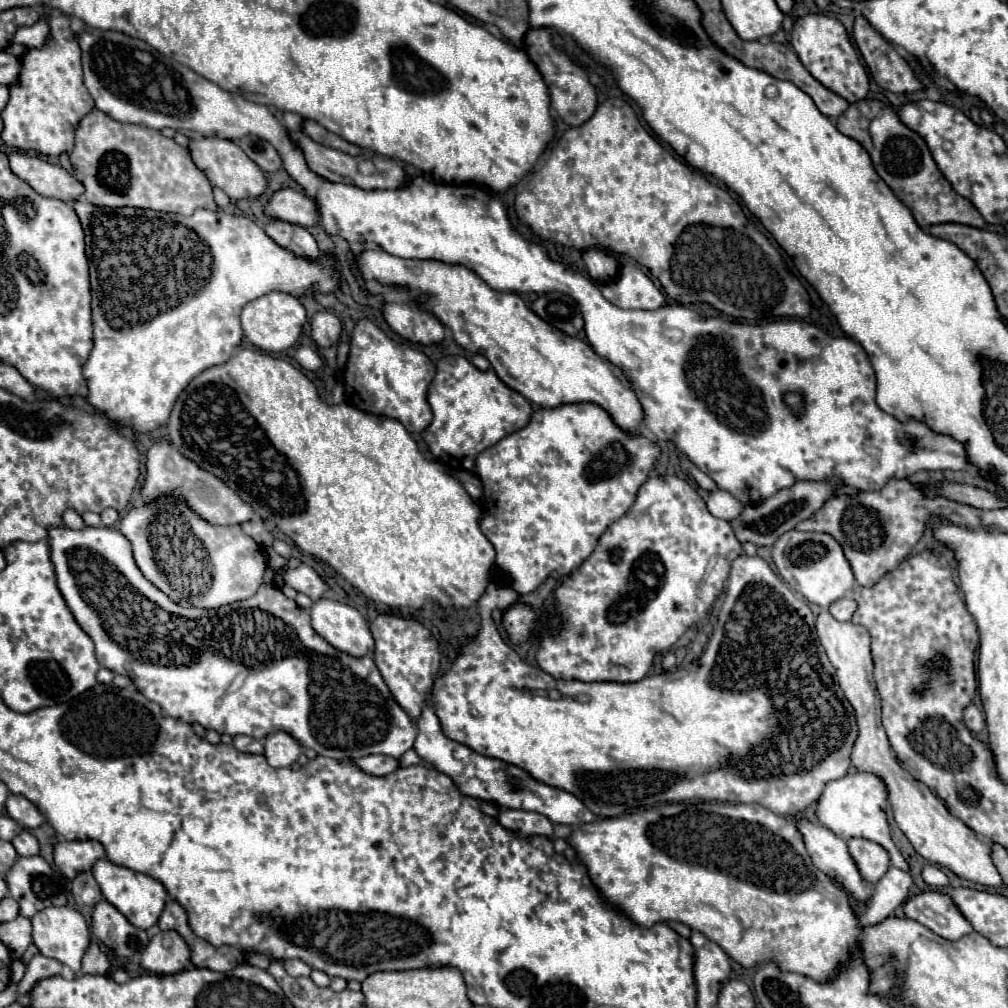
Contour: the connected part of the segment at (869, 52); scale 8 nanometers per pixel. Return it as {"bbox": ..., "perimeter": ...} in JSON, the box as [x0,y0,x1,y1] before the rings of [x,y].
{"bbox":[853,15,923,93],"perimeter":[[[863,15],[855,19],[853,39],[869,65],[873,79],[887,91],[903,93],[903,91],[923,91],[923,83],[915,77],[909,63],[895,51],[891,43],[887,43]]]}

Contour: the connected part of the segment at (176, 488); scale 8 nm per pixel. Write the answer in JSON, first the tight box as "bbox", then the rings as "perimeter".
{"bbox":[141,441,255,525],"perimeter":[[[155,441],[147,453],[147,477],[141,495],[147,503],[165,495],[177,497],[181,501],[187,501],[199,517],[217,525],[245,523],[253,519],[255,513],[253,507],[249,503],[243,503],[243,499],[239,499],[239,495],[235,495],[235,491],[231,491],[231,487],[227,487],[219,477],[203,471],[197,463],[191,463],[191,459],[179,455],[179,451],[175,451],[175,447],[165,441]]]}

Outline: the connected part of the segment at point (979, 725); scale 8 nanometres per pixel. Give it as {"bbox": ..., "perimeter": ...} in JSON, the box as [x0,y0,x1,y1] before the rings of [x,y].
{"bbox":[963,703,985,733],"perimeter":[[[971,703],[971,705],[965,707],[963,715],[965,715],[965,725],[967,725],[973,733],[979,733],[979,731],[983,729],[985,721],[983,721],[983,713],[979,711],[979,707],[975,707],[975,705]]]}

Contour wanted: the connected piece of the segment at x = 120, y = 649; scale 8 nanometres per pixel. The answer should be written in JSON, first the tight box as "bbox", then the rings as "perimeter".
{"bbox":[47,527,417,761],"perimeter":[[[49,527],[47,531],[47,539],[49,539],[49,547],[51,547],[51,563],[55,567],[55,577],[57,577],[57,587],[67,603],[67,607],[71,609],[77,625],[93,639],[95,643],[95,651],[97,651],[97,661],[119,675],[125,675],[133,681],[133,685],[153,703],[159,703],[163,713],[167,717],[175,717],[181,719],[185,723],[199,723],[205,729],[213,729],[217,733],[227,733],[231,737],[235,735],[249,735],[253,739],[263,739],[271,733],[277,731],[285,731],[289,733],[301,747],[309,747],[313,751],[317,751],[323,757],[331,757],[331,759],[339,759],[339,761],[349,761],[349,759],[357,759],[363,755],[371,755],[371,753],[381,753],[381,755],[389,755],[399,759],[405,751],[409,751],[413,747],[417,729],[413,719],[407,715],[407,711],[393,699],[389,687],[385,685],[375,661],[365,655],[365,657],[353,657],[349,653],[337,651],[335,647],[331,647],[319,633],[315,633],[315,629],[311,627],[309,621],[309,613],[301,607],[295,605],[295,601],[287,599],[281,589],[275,587],[273,583],[273,571],[267,569],[263,583],[259,587],[259,591],[239,603],[231,603],[231,605],[223,605],[217,609],[197,609],[197,607],[181,607],[177,605],[173,599],[169,599],[167,595],[163,595],[163,591],[159,591],[151,581],[147,581],[143,577],[143,573],[139,571],[133,553],[131,553],[131,543],[125,535],[121,535],[117,529],[109,529],[109,527],[83,527],[79,531],[69,529],[69,527]]]}

